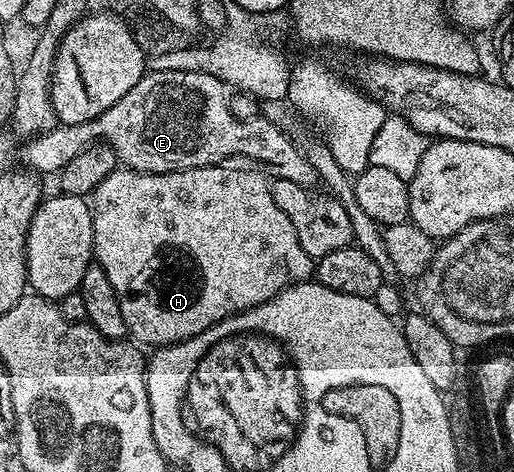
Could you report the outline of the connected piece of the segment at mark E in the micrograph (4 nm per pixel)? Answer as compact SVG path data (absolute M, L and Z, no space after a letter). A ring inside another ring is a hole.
M149 71L139 79L139 83L135 83L135 87L131 87L131 91L127 91L127 95L123 95L123 99L119 99L119 103L107 107L107 111L103 111L95 119L82 125L58 124L53 130L28 138L22 144L25 146L21 149L21 165L37 175L57 175L86 145L100 143L111 146L118 162L136 173L178 173L199 167L223 165L232 162L232 157L246 157L249 160L246 162L256 163L258 166L273 165L274 178L291 179L291 183L306 187L316 186L317 173L313 170L312 163L297 150L296 143L264 115L248 118L246 121L236 118L231 113L229 98L225 82L218 77L195 71Z

